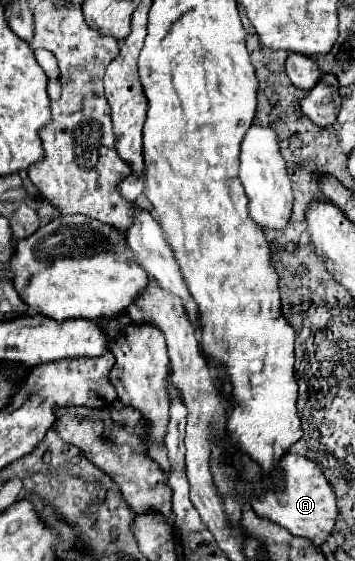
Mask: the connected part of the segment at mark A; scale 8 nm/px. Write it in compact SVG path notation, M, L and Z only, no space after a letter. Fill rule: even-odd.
M286 453L286 457L280 461L280 469L284 471L286 491L280 493L280 497L268 491L264 493L260 501L254 499L252 507L256 515L278 523L280 527L288 529L296 537L306 537L312 545L322 545L332 535L336 519L338 519L336 497L334 497L334 489L330 481L326 481L322 469L314 461L294 455L294 453Z

